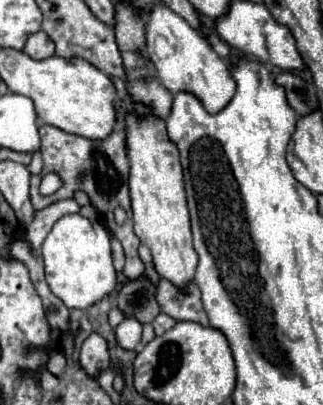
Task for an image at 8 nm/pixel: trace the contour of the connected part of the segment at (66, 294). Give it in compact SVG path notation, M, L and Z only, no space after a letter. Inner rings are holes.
M68 214L62 216L52 232L46 236L42 248L42 258L44 258L44 268L46 268L46 282L50 286L50 290L72 310L86 310L92 304L100 302L102 298L106 298L112 290L116 289L116 270L113 266L112 254L110 254L110 240L106 230L102 228L100 222L92 222L80 214Z

